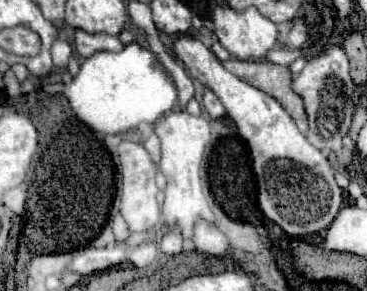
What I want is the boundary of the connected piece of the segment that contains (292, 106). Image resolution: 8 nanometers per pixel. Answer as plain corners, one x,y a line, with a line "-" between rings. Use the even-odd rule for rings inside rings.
228,59
222,61
222,65
238,75
238,79
258,87
260,91
266,91
268,95
274,95
282,107
286,107
286,113
294,119
298,129
302,133
308,131
308,121
304,113
304,103
302,99
290,89
292,75
288,67
274,65
274,63
254,63
254,61
238,61
238,59

